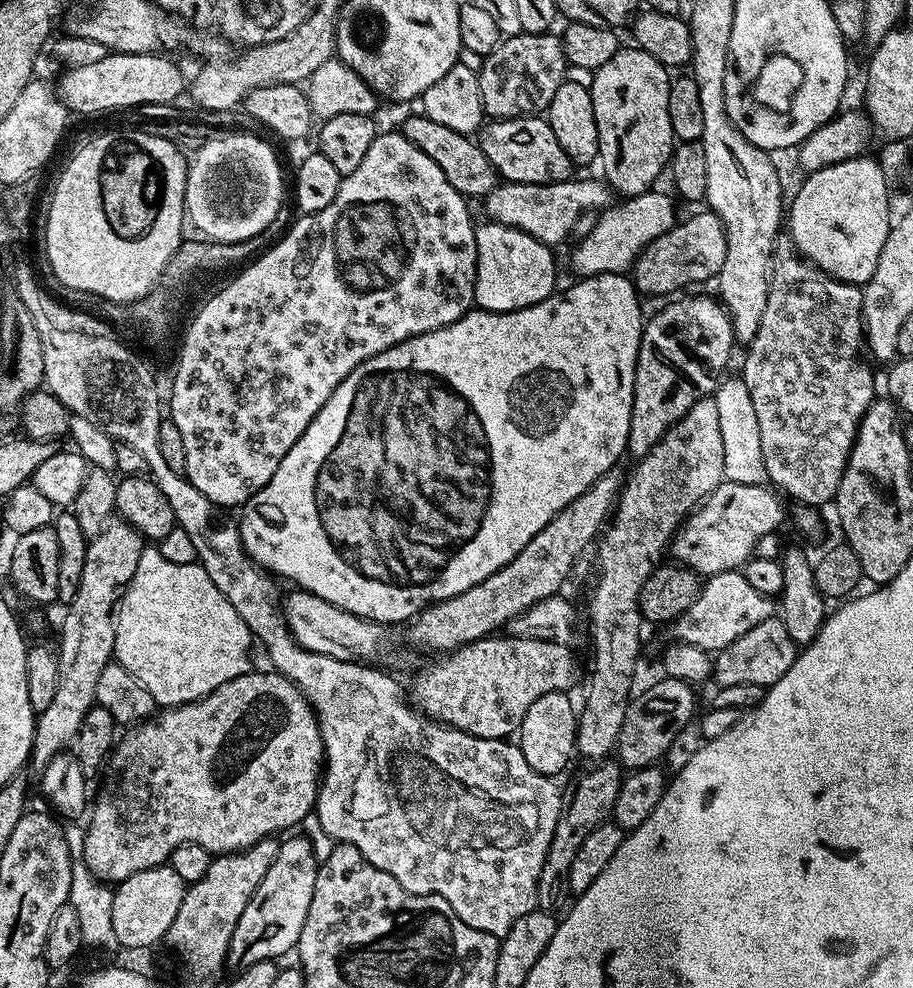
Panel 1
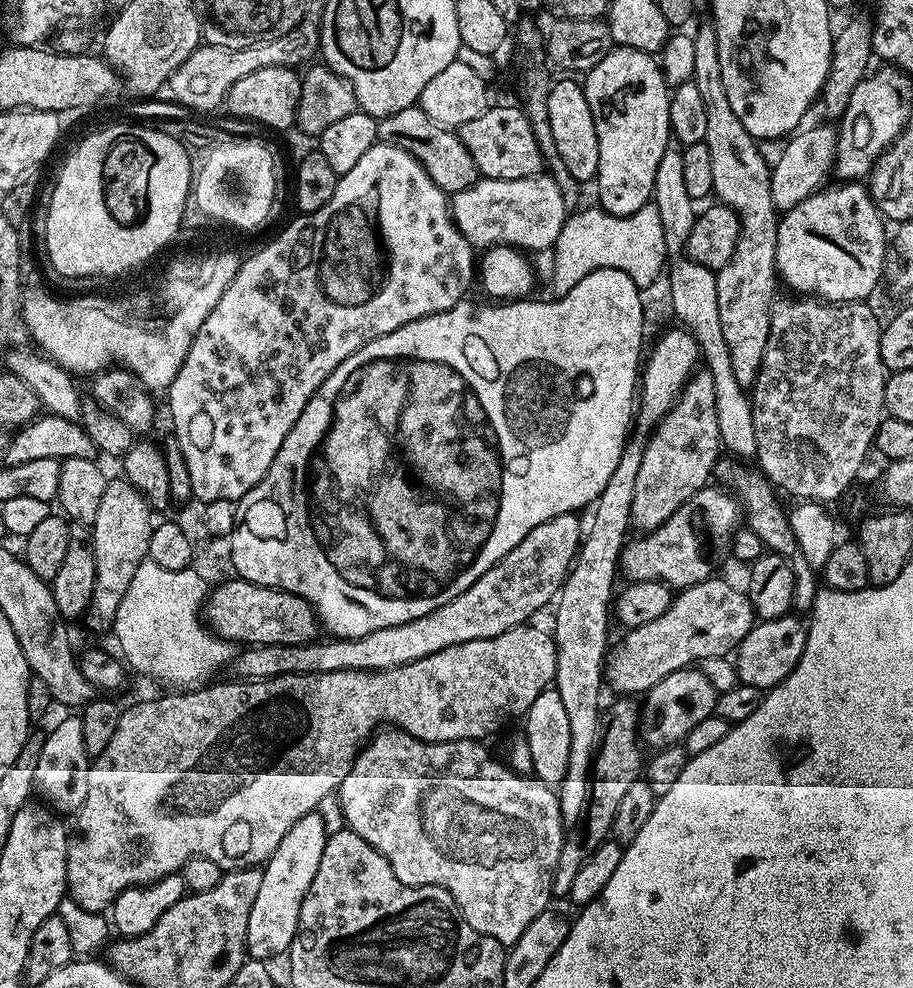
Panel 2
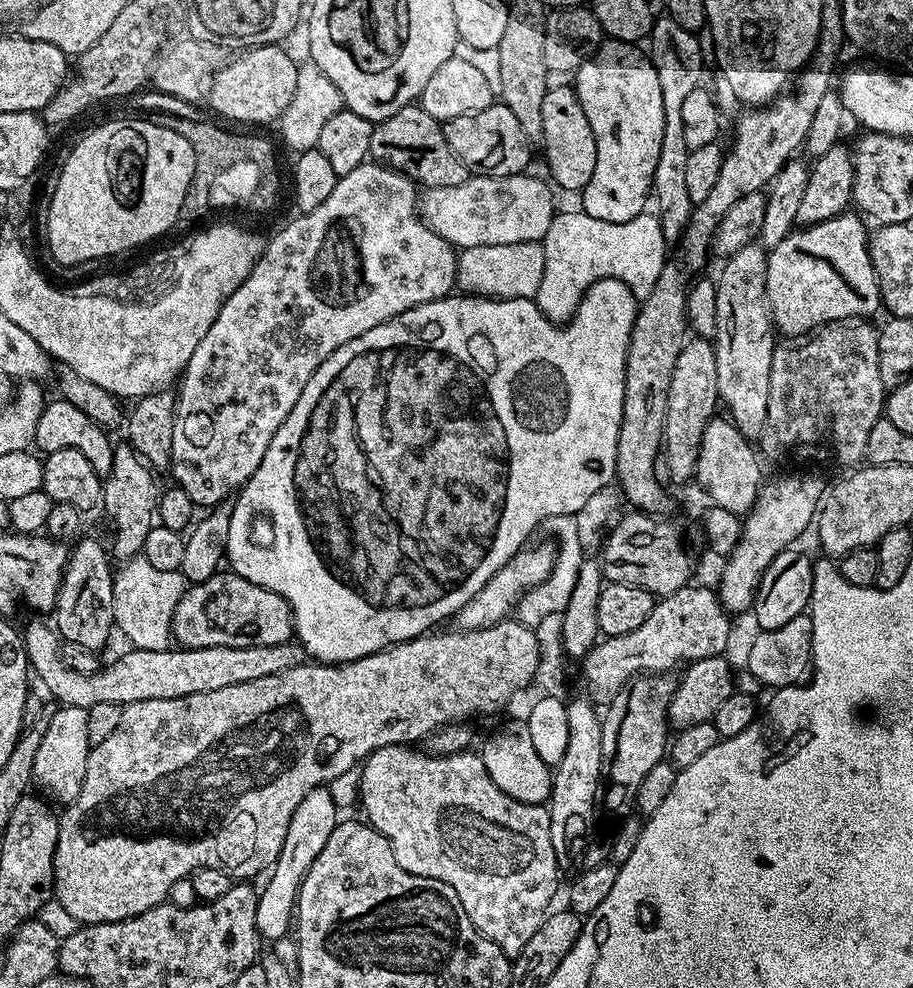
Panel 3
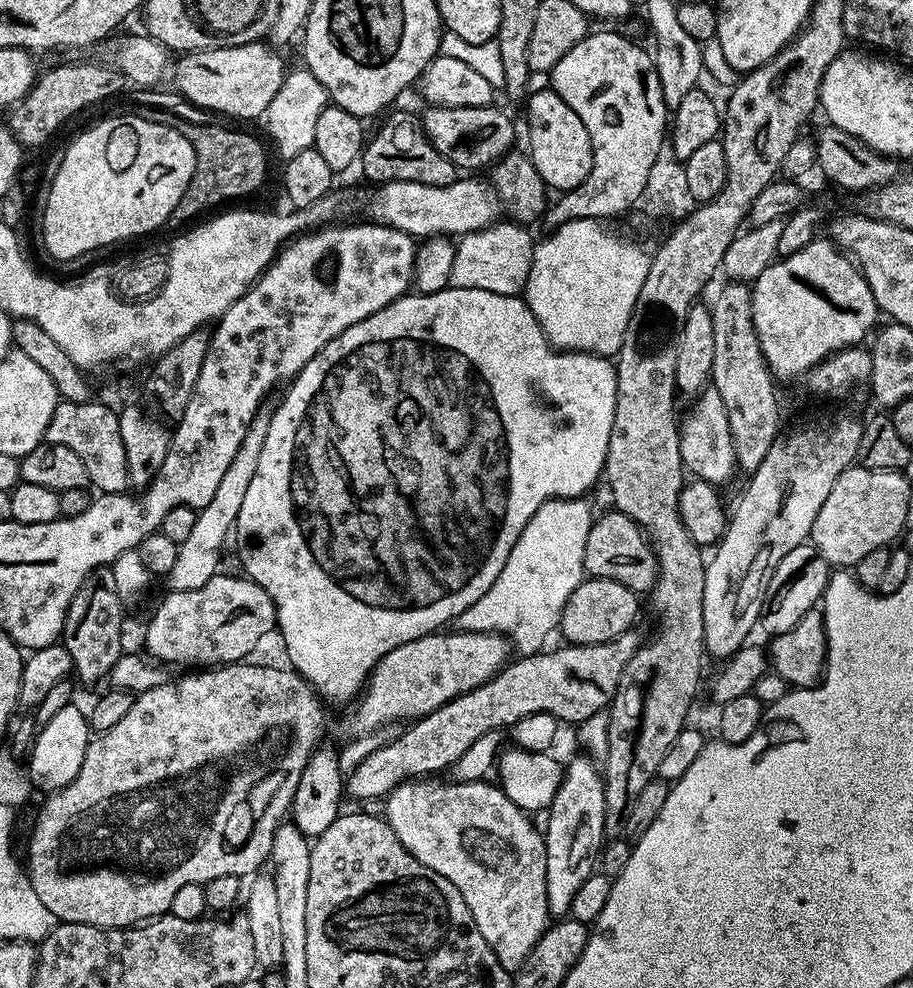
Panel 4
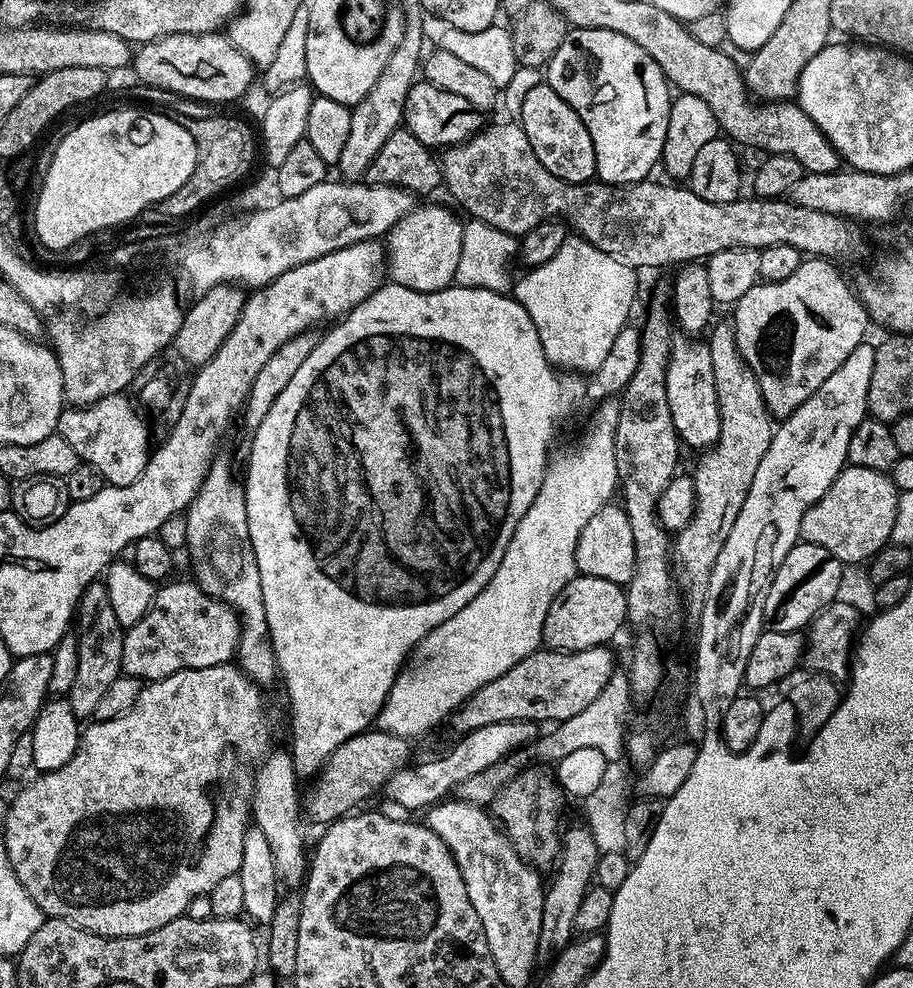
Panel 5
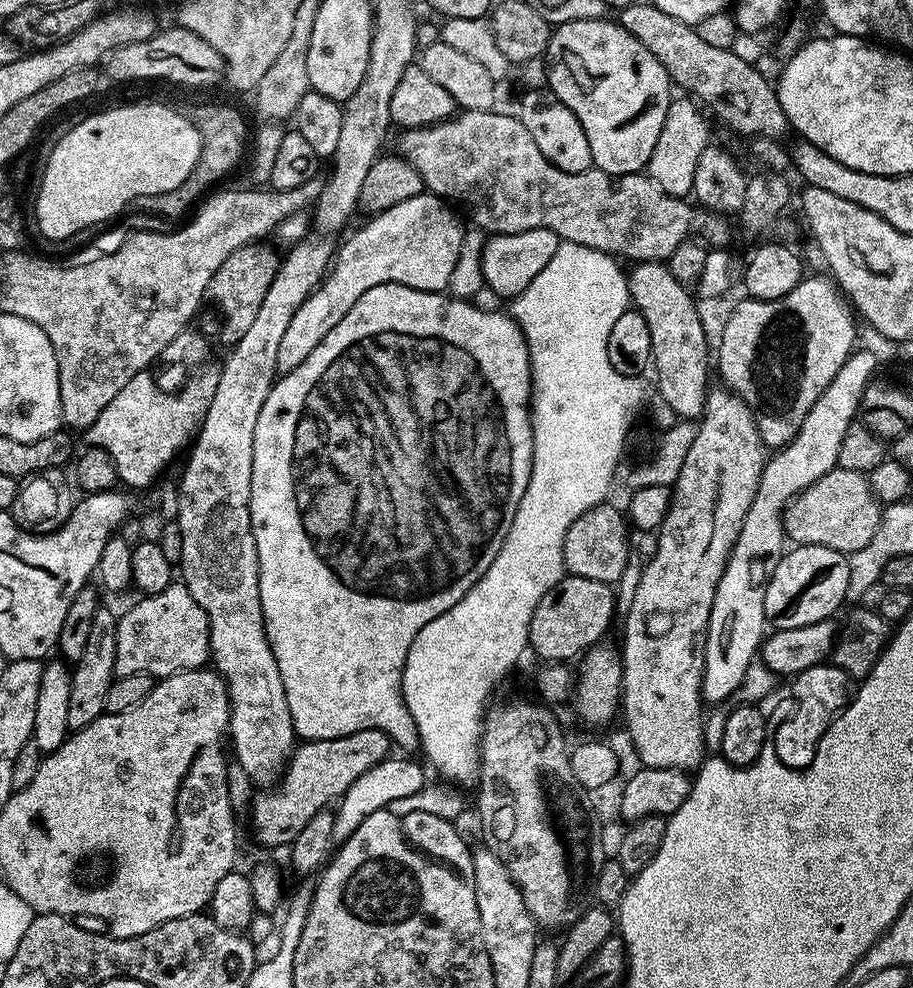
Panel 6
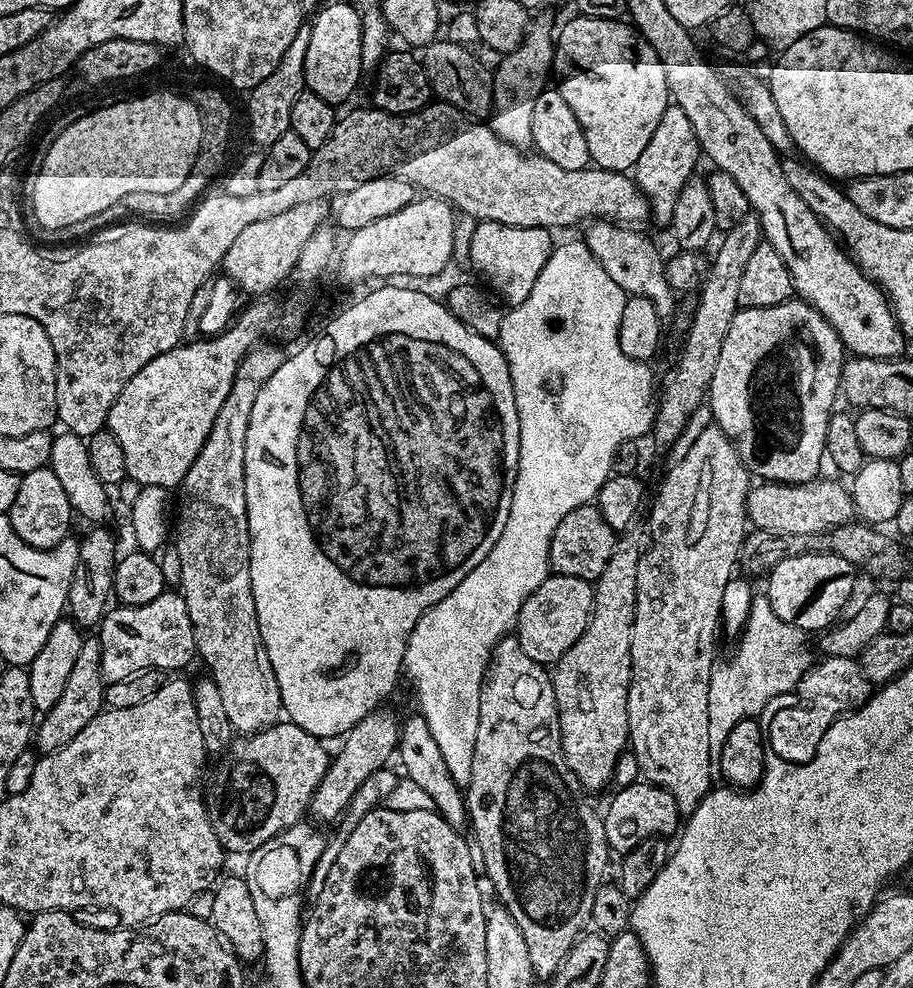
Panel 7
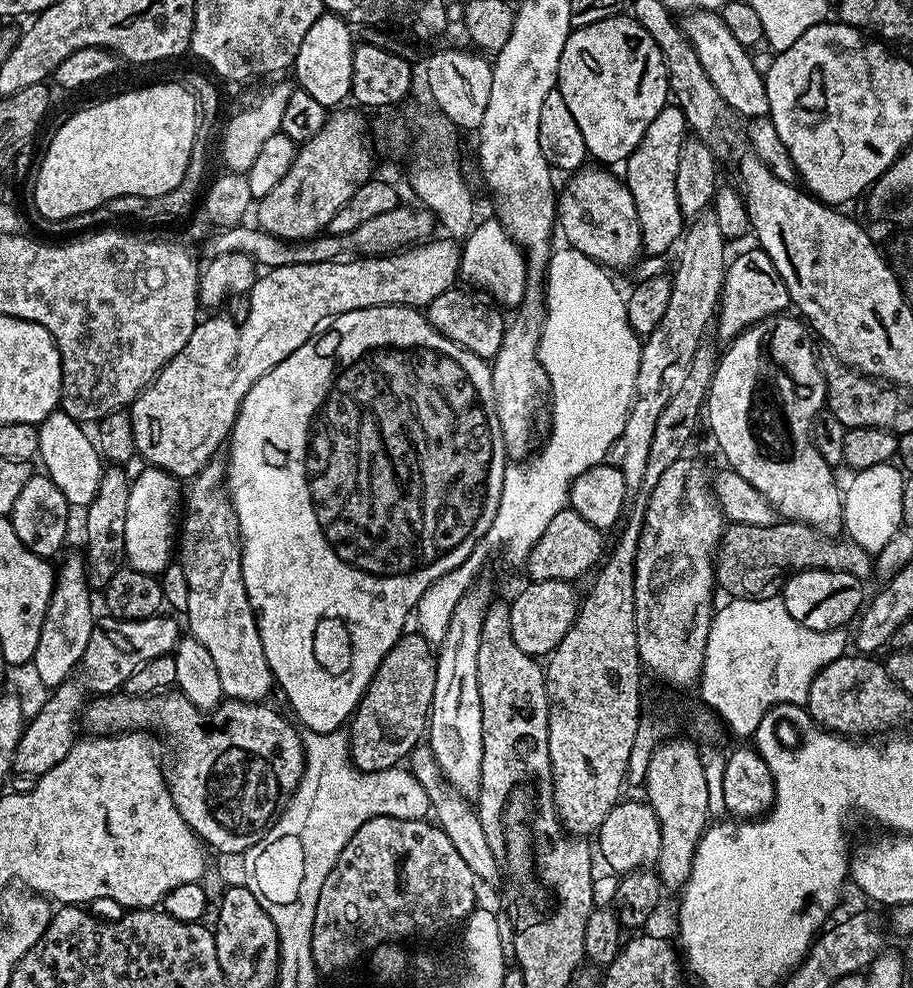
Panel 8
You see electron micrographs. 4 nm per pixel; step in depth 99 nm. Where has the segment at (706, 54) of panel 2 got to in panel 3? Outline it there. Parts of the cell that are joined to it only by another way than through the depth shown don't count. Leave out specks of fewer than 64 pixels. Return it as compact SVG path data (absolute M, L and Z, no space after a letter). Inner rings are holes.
M753 242L742 246L738 254L727 257L723 261L724 269L720 277L715 277L717 290L717 330L714 337L716 361L718 362L718 394L720 404L728 407L727 415L738 431L751 442L759 441L764 435L766 426L766 406L770 406L770 366L778 344L772 337L774 325L772 312L768 308L768 295L766 294L766 266L768 265L768 252L763 244Z

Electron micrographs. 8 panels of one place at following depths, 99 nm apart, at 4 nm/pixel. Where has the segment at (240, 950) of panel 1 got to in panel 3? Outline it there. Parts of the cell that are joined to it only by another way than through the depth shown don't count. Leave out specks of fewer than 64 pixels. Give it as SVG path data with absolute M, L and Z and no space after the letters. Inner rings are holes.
M327 787L310 790L310 794L306 794L306 798L298 802L298 810L294 810L290 826L286 830L286 838L282 842L280 857L270 869L268 885L260 892L256 929L265 941L280 940L287 932L289 935L294 924L296 896L300 892L300 884L310 870L314 858L322 854L322 846L326 846L330 834L334 834L337 823L338 809Z

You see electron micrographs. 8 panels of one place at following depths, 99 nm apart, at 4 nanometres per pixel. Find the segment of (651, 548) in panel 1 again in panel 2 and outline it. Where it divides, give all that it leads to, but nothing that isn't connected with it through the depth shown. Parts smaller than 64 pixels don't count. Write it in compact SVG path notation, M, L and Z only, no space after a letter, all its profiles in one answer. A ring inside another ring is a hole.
M697 370L686 382L678 402L648 437L648 445L642 454L642 467L638 469L638 479L634 482L632 528L643 534L662 526L662 522L682 506L682 502L689 500L713 479L721 456L714 378L707 370Z

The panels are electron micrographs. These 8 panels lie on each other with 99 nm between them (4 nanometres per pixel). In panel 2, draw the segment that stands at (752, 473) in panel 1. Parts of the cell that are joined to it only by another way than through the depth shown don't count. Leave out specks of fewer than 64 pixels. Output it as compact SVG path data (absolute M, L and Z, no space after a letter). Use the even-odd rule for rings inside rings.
M672 142L669 143L667 150L665 150L662 154L662 159L658 164L658 171L655 175L655 190L653 192L653 199L652 203L654 204L655 208L658 210L658 218L661 219L662 223L662 232L663 232L663 244L664 244L664 251L665 257L668 259L668 269L666 272L666 280L668 276L668 292L670 294L670 304L672 306L672 310L675 316L679 319L677 320L683 327L687 328L691 335L695 338L697 342L699 342L699 348L701 357L705 366L705 369L711 374L711 377L714 378L714 402L717 403L717 419L718 419L718 428L720 434L720 441L721 445L728 451L728 449L733 453L730 453L733 457L736 457L740 460L750 460L753 459L756 455L756 448L757 448L757 435L754 434L754 420L753 420L753 410L751 404L751 397L747 392L747 389L743 388L741 384L738 382L738 378L734 375L734 368L731 365L730 359L730 350L729 346L726 345L726 340L722 335L722 326L721 326L721 315L718 311L718 290L717 290L717 280L716 280L716 272L708 267L702 266L700 263L695 263L692 260L689 260L687 255L685 255L687 245L690 238L690 231L694 228L694 222L696 221L698 212L696 208L695 201L693 201L689 194L686 191L686 186L683 183L683 159L682 159L682 152L683 149L676 143Z

